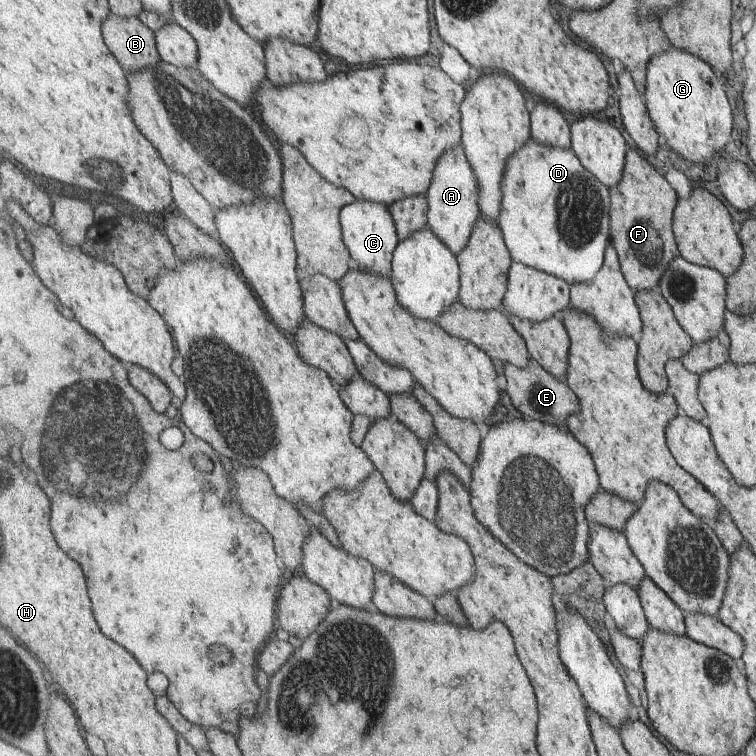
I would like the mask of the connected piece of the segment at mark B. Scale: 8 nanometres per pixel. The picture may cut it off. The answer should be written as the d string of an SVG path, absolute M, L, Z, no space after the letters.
M111 12L103 34L125 72L141 71L162 60L156 33L142 22L140 15L122 17Z

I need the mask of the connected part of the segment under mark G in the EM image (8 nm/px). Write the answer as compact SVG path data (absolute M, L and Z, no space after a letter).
M669 47L647 64L645 101L663 144L683 158L708 166L722 154L733 132L733 110L721 75L700 56Z

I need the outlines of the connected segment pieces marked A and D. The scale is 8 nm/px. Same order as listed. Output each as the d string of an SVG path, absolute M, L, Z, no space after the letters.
M462 144L445 151L444 155L441 155L426 195L428 200L428 225L458 256L467 246L471 233L482 216L480 182Z
M531 137L507 159L502 191L498 223L514 261L571 280L571 284L577 282L577 278L583 274L583 268L601 270L605 263L607 245L611 242L610 188L583 166L573 148L548 145Z

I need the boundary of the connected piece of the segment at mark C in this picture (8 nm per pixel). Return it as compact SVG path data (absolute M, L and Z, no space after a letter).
M357 199L354 203L343 208L340 212L340 220L345 244L350 250L357 269L363 269L368 273L375 273L382 277L391 277L394 252L398 247L400 238L390 207L385 203L369 199Z

